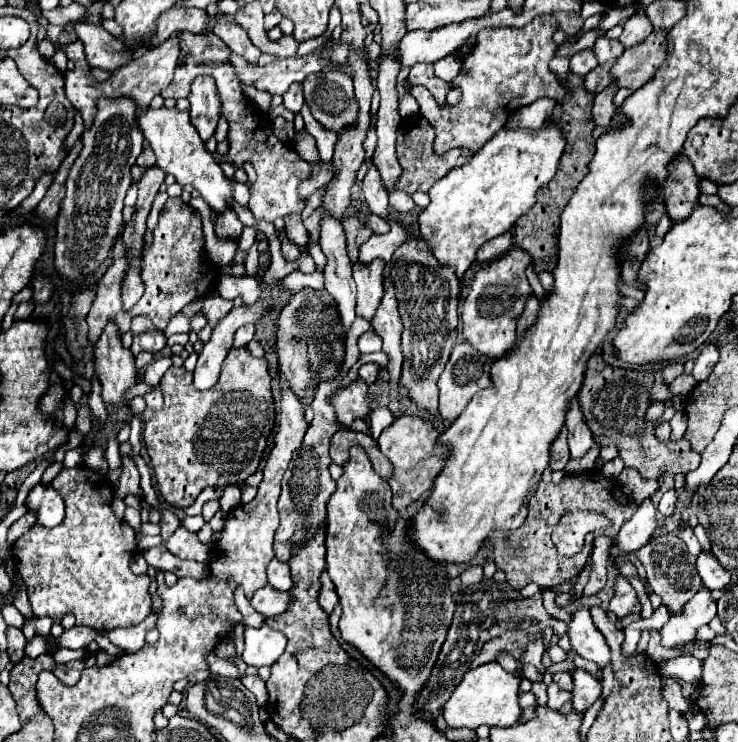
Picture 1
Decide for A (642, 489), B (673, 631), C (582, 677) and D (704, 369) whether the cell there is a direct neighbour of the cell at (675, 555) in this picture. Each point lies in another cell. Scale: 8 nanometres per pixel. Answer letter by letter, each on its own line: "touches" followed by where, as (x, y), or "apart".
A: apart
B: touches (686, 602)
C: apart
D: apart

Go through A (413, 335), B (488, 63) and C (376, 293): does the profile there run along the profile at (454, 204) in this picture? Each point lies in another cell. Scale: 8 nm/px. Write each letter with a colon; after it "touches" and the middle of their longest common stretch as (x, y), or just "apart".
A: touches (438, 261)
B: touches (488, 139)
C: apart

